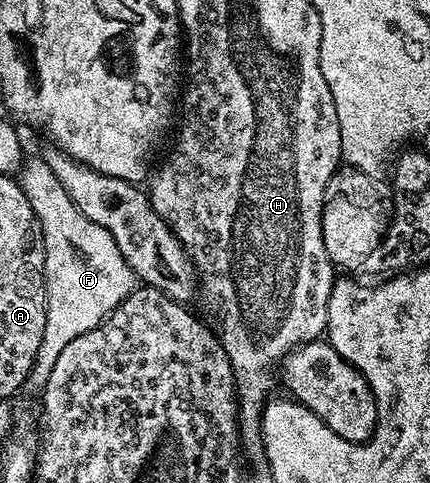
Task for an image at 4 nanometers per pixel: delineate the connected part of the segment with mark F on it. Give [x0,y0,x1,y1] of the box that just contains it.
[18,158,138,390]

